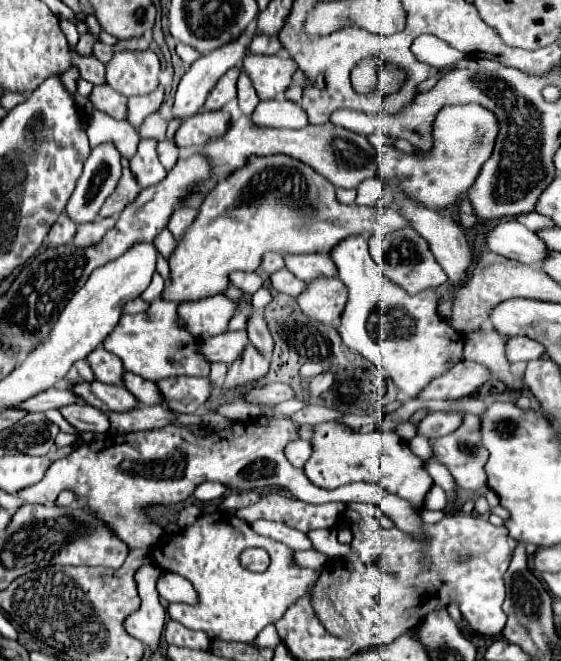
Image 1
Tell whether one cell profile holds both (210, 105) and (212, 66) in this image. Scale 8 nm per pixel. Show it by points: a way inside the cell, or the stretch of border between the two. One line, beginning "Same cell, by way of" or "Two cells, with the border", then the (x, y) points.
Two cells, with the border (200, 111), (217, 81), (229, 69), (241, 67)

